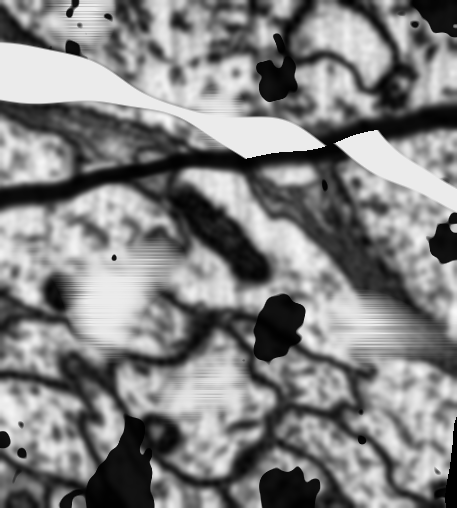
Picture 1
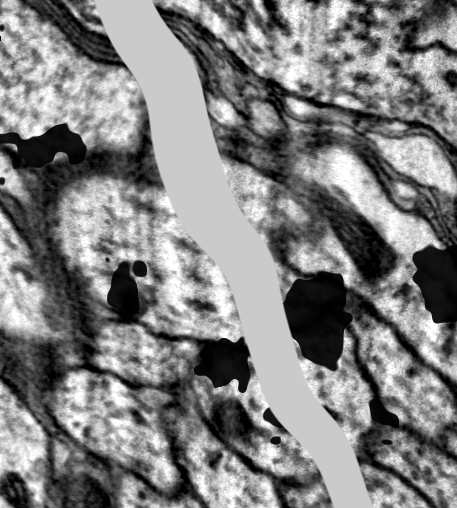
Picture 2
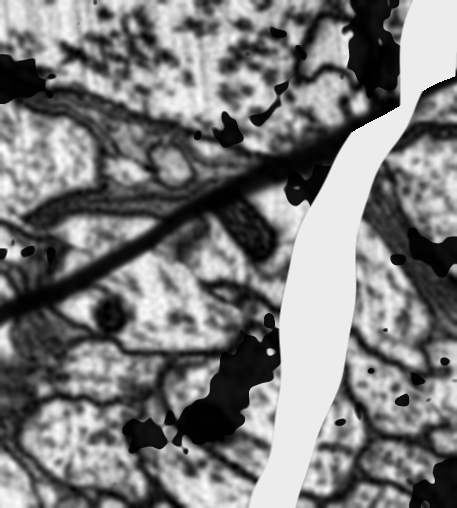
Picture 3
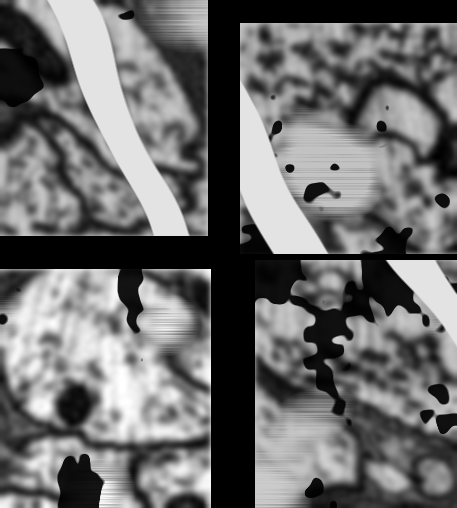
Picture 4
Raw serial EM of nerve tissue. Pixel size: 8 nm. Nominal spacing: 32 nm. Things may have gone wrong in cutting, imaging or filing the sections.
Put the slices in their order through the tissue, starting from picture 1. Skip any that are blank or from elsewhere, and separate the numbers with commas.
1, 4, 3, 2

